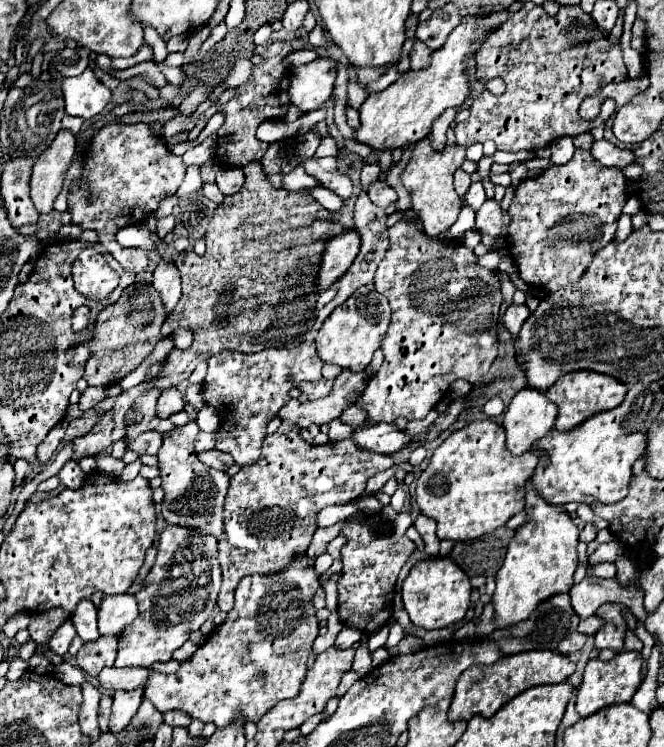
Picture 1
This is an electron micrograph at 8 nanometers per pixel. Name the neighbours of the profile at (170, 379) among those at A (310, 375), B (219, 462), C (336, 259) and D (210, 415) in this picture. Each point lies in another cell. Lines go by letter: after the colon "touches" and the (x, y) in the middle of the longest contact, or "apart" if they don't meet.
A: touches (255, 351)
B: apart
C: touches (315, 279)
D: apart

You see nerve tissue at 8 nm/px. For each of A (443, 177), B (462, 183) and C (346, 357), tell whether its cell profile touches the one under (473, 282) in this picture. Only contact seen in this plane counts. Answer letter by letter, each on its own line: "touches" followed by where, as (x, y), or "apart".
A: touches (424, 230)
B: apart
C: touches (390, 311)

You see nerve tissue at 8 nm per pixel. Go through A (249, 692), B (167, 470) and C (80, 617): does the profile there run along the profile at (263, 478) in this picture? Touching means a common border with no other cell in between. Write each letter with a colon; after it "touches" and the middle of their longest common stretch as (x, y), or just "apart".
A: touches (260, 573)
B: touches (223, 509)
C: apart

